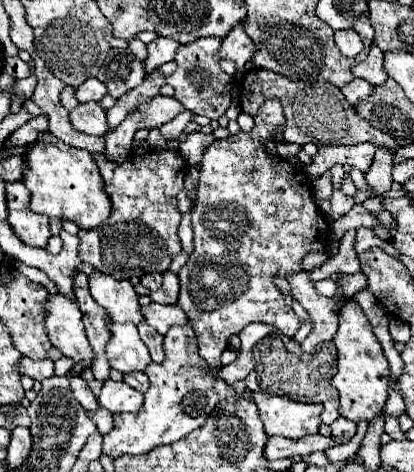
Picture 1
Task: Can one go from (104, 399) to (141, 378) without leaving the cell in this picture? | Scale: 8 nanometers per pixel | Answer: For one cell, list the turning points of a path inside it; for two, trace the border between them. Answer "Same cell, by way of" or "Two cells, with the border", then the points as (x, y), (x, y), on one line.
Two cells, with the border (122, 381), (125, 382), (125, 384), (131, 386), (131, 388), (134, 388), (135, 390), (142, 392), (144, 395)

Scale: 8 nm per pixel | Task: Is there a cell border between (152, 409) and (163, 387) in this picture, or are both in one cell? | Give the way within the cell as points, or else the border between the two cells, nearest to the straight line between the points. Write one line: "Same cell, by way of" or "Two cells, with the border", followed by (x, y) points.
Same cell, by way of (158, 410)

